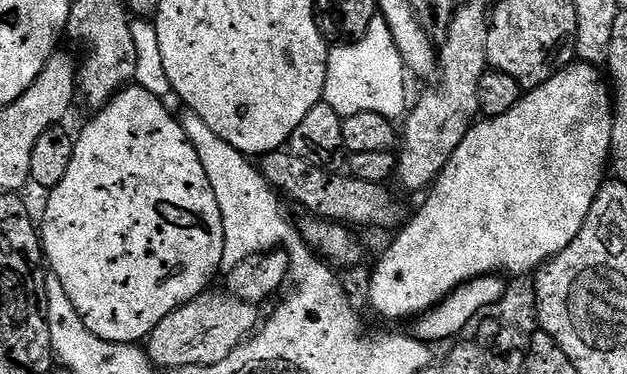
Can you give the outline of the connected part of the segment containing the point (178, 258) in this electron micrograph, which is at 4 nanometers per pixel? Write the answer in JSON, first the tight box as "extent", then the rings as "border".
{"extent":[38,87,224,345],"border":[[[125,87],[112,98],[95,115],[96,118],[75,138],[73,159],[62,181],[47,194],[48,202],[44,205],[44,222],[38,225],[40,243],[46,258],[47,268],[51,276],[60,280],[60,286],[66,291],[74,311],[86,323],[86,327],[98,339],[113,341],[119,345],[134,345],[143,342],[170,311],[181,309],[187,301],[193,301],[199,293],[205,292],[208,285],[222,269],[222,251],[224,250],[224,232],[222,231],[222,211],[218,207],[218,199],[214,199],[214,187],[210,187],[210,179],[206,179],[206,171],[202,171],[202,163],[198,159],[198,151],[190,143],[186,131],[180,126],[177,114],[171,113],[164,106],[165,102],[150,92],[139,87]]]}

